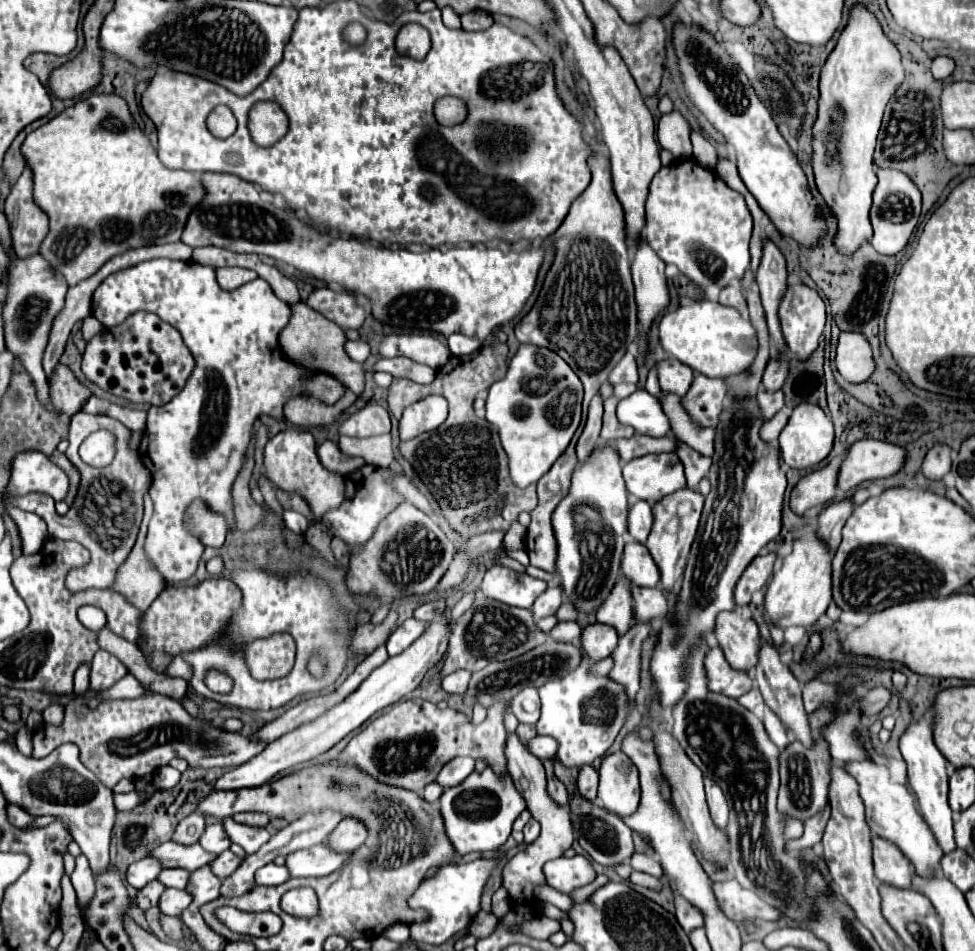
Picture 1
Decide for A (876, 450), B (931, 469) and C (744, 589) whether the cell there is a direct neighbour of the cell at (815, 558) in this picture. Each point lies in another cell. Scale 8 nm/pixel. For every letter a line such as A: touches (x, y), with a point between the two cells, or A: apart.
A: apart
B: apart
C: touches (770, 578)

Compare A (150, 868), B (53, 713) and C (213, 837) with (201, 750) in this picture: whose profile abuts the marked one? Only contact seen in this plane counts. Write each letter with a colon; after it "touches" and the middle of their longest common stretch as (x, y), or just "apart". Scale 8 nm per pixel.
A: apart
B: touches (57, 723)
C: apart

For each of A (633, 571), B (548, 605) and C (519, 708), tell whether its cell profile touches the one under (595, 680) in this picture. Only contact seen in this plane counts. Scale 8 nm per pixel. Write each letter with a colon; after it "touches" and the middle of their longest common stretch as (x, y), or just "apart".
A: apart
B: apart
C: touches (540, 705)

